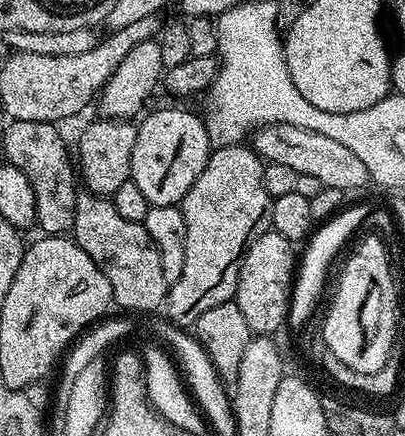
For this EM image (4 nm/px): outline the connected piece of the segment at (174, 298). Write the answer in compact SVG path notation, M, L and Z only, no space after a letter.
M234 145L232 147L219 147L210 150L209 160L203 169L203 173L199 173L199 177L195 177L195 185L191 185L191 189L187 189L187 193L181 199L179 206L183 213L183 221L187 225L187 249L183 253L183 273L179 273L179 281L171 284L169 294L163 304L163 311L166 311L167 319L177 324L177 326L184 329L192 328L193 323L199 321L200 315L207 313L207 309L212 309L220 303L230 302L236 296L237 282L241 272L241 259L245 255L246 247L249 246L254 237L265 234L271 227L271 205L273 204L274 196L272 194L269 195L268 189L265 188L265 171L261 166L263 166L261 156L249 145Z

